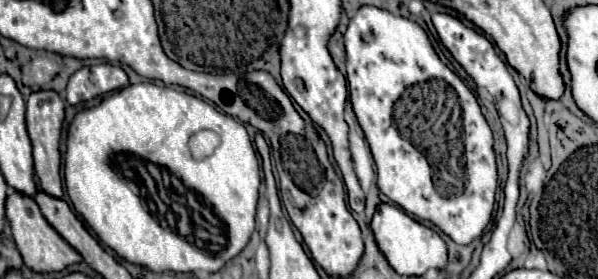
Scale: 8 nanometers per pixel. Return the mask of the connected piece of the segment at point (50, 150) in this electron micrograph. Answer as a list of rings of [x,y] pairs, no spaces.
[[[33,92],[27,100],[27,130],[33,142],[33,160],[35,172],[39,178],[39,186],[45,194],[53,198],[63,198],[63,184],[61,184],[61,152],[59,152],[59,138],[65,120],[65,102],[55,92]]]

